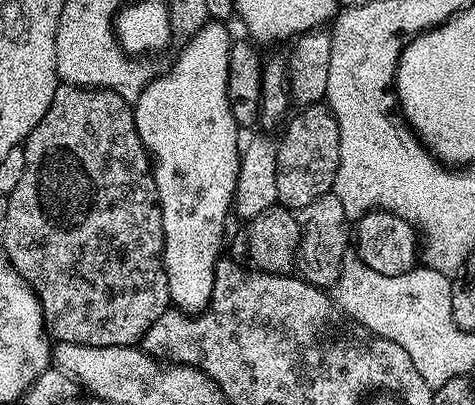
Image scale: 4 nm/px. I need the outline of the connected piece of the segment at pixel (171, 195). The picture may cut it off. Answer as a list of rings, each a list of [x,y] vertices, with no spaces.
[[[208,22],[199,32],[186,41],[187,44],[179,52],[179,57],[175,60],[175,65],[168,70],[164,76],[159,76],[156,80],[148,79],[143,86],[143,93],[133,102],[135,109],[135,121],[137,122],[137,134],[141,134],[141,142],[147,148],[147,154],[151,158],[153,171],[155,173],[155,185],[159,195],[159,205],[163,215],[163,265],[167,271],[167,281],[169,282],[169,294],[171,304],[176,309],[188,314],[202,312],[211,300],[213,290],[213,278],[215,277],[215,265],[220,263],[219,247],[223,244],[223,227],[227,224],[227,215],[231,216],[232,200],[237,186],[238,172],[240,169],[241,140],[239,135],[241,129],[233,118],[233,110],[229,110],[229,50],[233,43],[233,36],[227,33],[228,25],[223,22]]]

